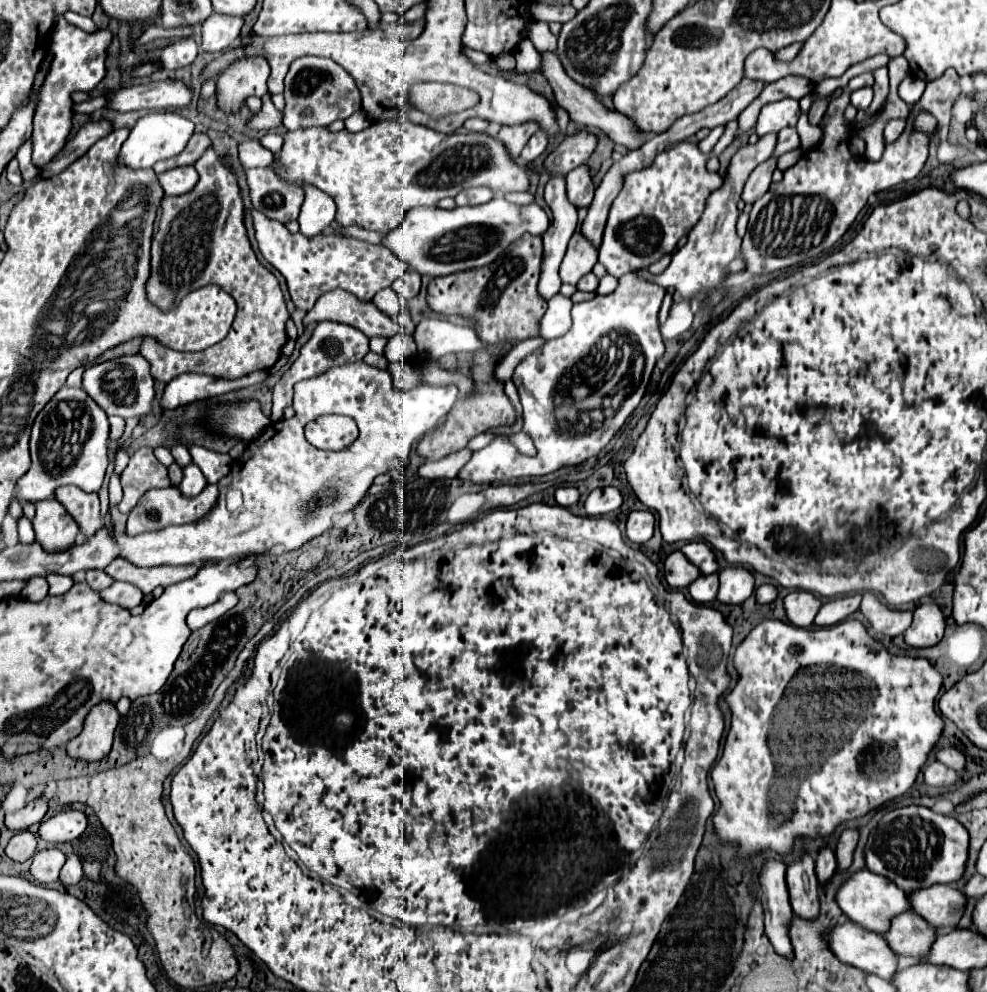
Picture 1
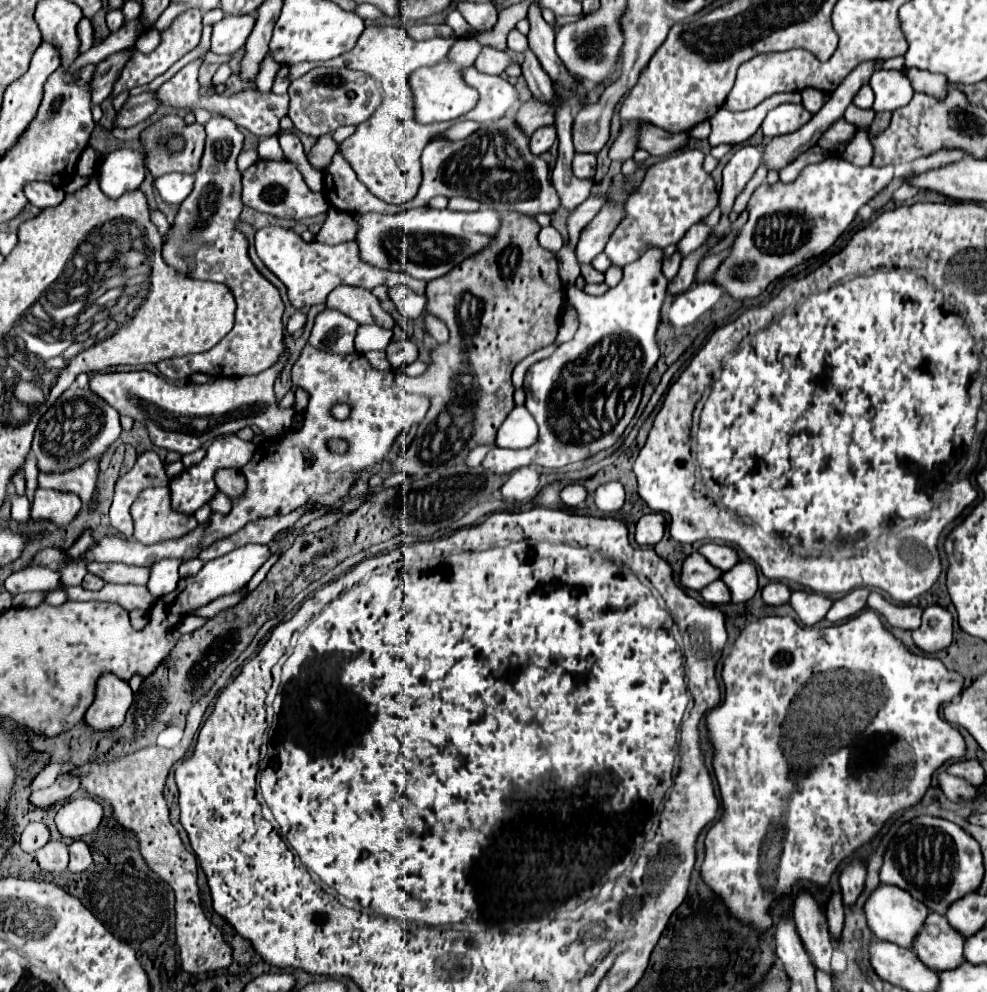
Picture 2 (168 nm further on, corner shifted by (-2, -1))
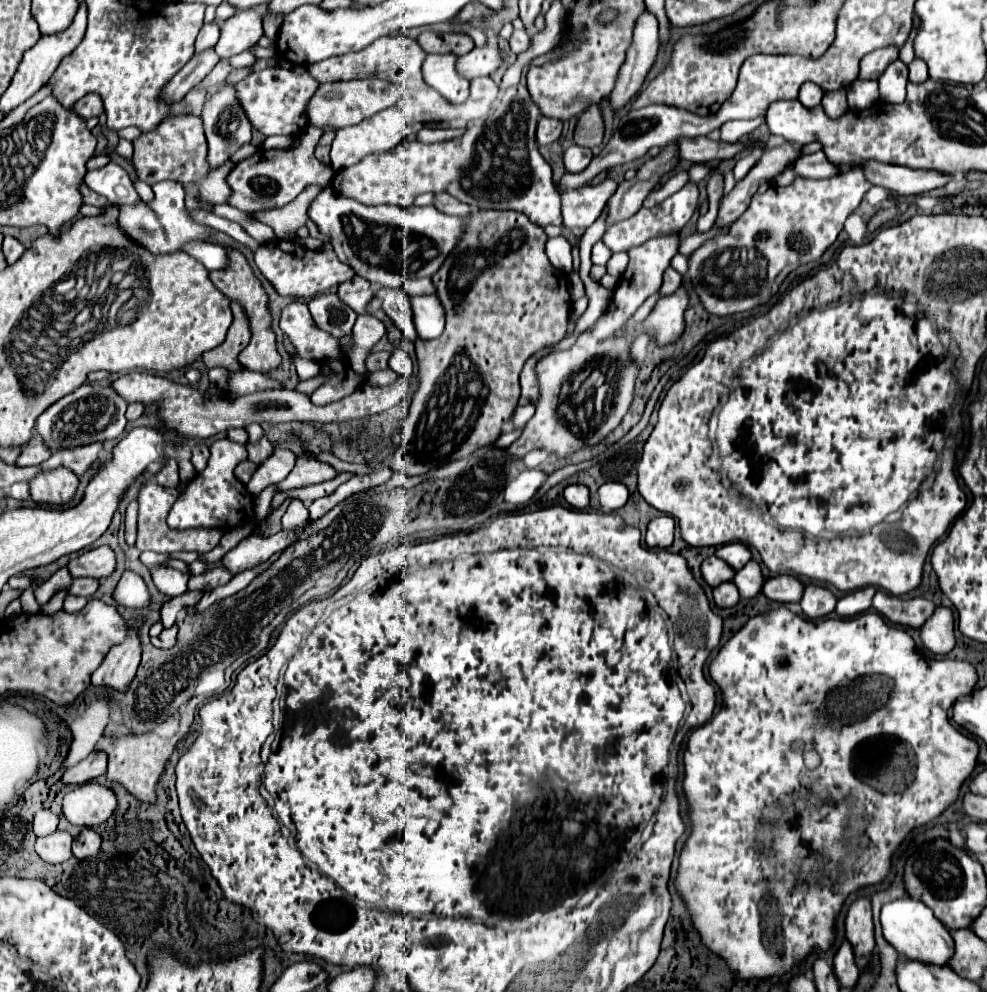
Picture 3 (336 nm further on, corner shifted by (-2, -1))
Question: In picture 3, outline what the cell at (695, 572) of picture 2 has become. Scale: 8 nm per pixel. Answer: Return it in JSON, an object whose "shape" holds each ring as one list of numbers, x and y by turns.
{"shape":[[710,556,702,562,702,576,712,588,720,586,722,582,730,582,734,574,736,574,736,570,732,566,728,566,724,560,720,560,718,556]]}

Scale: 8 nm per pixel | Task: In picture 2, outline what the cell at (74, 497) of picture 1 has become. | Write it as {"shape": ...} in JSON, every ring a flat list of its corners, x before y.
{"shape":[[90,460,84,466,70,470,66,474,40,474,38,484,40,484,40,488,72,492,72,494,80,496,82,504,88,504,94,496,96,476,98,476,98,462]]}

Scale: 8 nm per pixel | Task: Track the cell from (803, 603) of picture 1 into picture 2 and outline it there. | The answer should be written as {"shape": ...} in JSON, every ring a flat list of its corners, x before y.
{"shape":[[798,590,798,592,792,592,790,606,794,608,794,612,798,614,798,618,804,626,814,626,816,622,820,622,826,616,826,612,832,606,832,600,822,594]]}

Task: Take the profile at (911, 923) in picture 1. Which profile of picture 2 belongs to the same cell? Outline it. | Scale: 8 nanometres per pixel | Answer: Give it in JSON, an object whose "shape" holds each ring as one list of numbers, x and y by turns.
{"shape":[[932,912,932,916,936,924,936,936,930,936,922,926,912,944,912,950,928,968,936,972,960,966,964,962,964,956,962,956,964,938,960,936,960,932,950,928,944,916,936,912]]}

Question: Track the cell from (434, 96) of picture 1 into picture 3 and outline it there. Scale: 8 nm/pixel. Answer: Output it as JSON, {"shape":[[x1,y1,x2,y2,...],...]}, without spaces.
{"shape":[[428,54,422,64,422,76,428,86,438,90,452,104,460,104,468,98,470,82,456,72,454,54]]}

